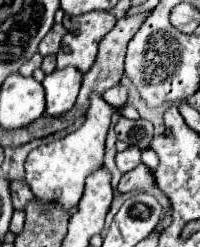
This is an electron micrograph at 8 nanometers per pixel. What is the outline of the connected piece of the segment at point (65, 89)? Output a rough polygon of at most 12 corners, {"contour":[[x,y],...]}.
{"contour":[[54,70],[42,80],[46,114],[68,112],[78,96],[82,72]]}

